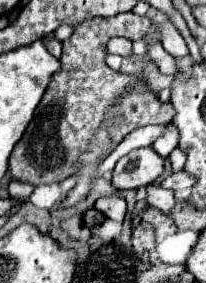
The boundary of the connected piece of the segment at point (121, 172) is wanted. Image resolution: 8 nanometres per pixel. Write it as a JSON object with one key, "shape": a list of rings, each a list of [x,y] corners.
{"shape":[[[138,148],[122,156],[112,172],[112,186],[130,190],[152,184],[164,172],[164,160],[152,148]]]}

